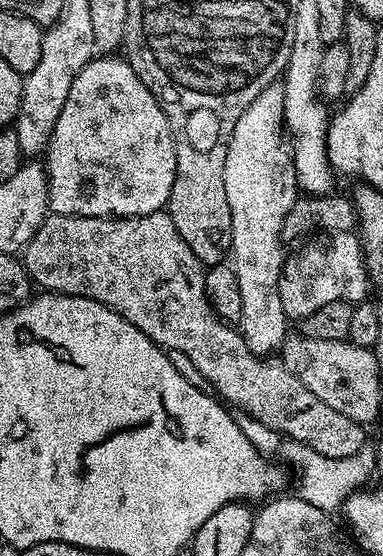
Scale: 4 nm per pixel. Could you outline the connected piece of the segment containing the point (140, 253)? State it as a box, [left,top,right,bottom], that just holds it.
[22,210,365,460]

